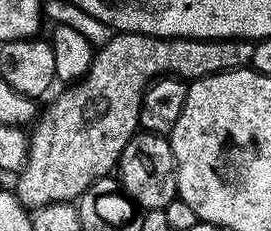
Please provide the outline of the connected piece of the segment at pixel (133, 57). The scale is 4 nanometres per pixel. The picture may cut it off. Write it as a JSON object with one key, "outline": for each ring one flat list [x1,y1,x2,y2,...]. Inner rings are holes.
{"outline":[[131,31,125,33,111,34,110,40,102,47,97,48,94,53,94,60,88,69,88,73,83,75,81,79,69,84,47,107,41,108,40,114,37,116,36,122,33,124,32,130,29,132,29,147,27,149,26,163,23,164,21,170,17,172,18,187,16,186,16,194,18,200,21,201,23,207,33,209,35,207,43,207,44,205,52,205,53,203,69,203,79,199,88,188,98,179,105,179,118,166,118,158,124,153,124,145,128,145,128,141,139,130,138,118,140,117,140,105,142,104,142,94,146,92,147,87,156,79,163,77,177,77,183,81,193,81,195,79,203,79,209,75,215,75,221,71,239,71,245,67,250,67,252,61,252,53,254,52,254,43,248,39,157,39,155,35,137,35]]}

